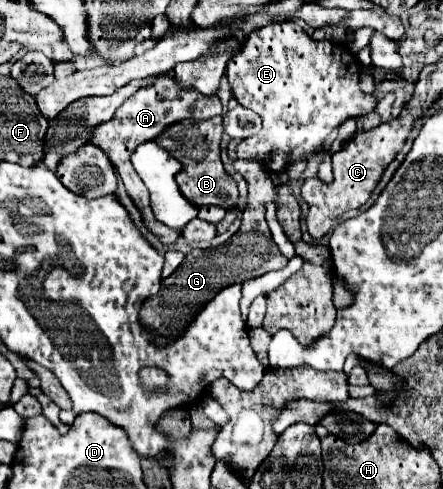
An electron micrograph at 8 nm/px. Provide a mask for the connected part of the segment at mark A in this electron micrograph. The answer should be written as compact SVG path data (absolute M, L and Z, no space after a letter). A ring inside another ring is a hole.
M169 73L169 75L159 75L153 87L139 89L133 97L129 97L115 111L111 121L101 123L101 125L97 125L93 129L93 135L91 135L89 143L99 147L101 151L105 151L105 155L109 155L109 161L113 163L113 167L117 169L117 173L121 175L121 179L125 183L127 195L131 197L135 207L141 211L145 227L153 235L157 235L163 245L173 245L179 239L181 229L171 229L171 227L167 227L167 225L163 225L163 223L159 223L155 219L155 215L153 215L153 211L149 207L149 191L147 191L147 187L143 185L143 181L135 181L137 177L135 177L135 169L131 165L131 153L135 151L137 145L141 145L145 141L155 141L173 123L179 123L183 119L205 121L205 119L211 119L215 115L221 115L221 101L219 101L217 95L203 97L203 95L195 95L195 91L179 91L179 87L175 87L175 79L171 79L171 73Z

